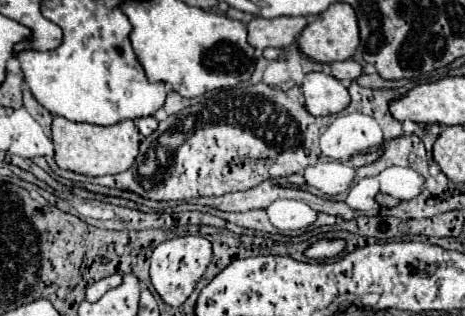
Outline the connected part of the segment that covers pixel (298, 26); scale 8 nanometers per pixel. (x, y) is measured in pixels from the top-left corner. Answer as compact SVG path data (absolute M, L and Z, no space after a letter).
M256 17L248 23L248 41L256 49L276 47L286 49L300 35L300 31L308 25L306 17L276 17L262 19Z

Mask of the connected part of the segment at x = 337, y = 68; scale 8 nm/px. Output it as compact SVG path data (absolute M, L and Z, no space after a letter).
M352 59L334 61L334 63L330 65L330 69L332 69L332 75L334 75L336 79L340 79L340 81L354 81L354 79L358 79L358 77L364 73L364 71L362 71L362 65L356 63L356 61L352 61Z

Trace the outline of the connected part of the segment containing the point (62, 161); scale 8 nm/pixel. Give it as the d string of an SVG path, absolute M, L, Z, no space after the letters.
M54 117L52 121L52 141L56 147L56 165L60 169L68 169L74 173L98 177L98 175L116 175L132 167L138 145L140 131L132 121L122 121L110 127L90 125L90 123L74 123L64 117Z

